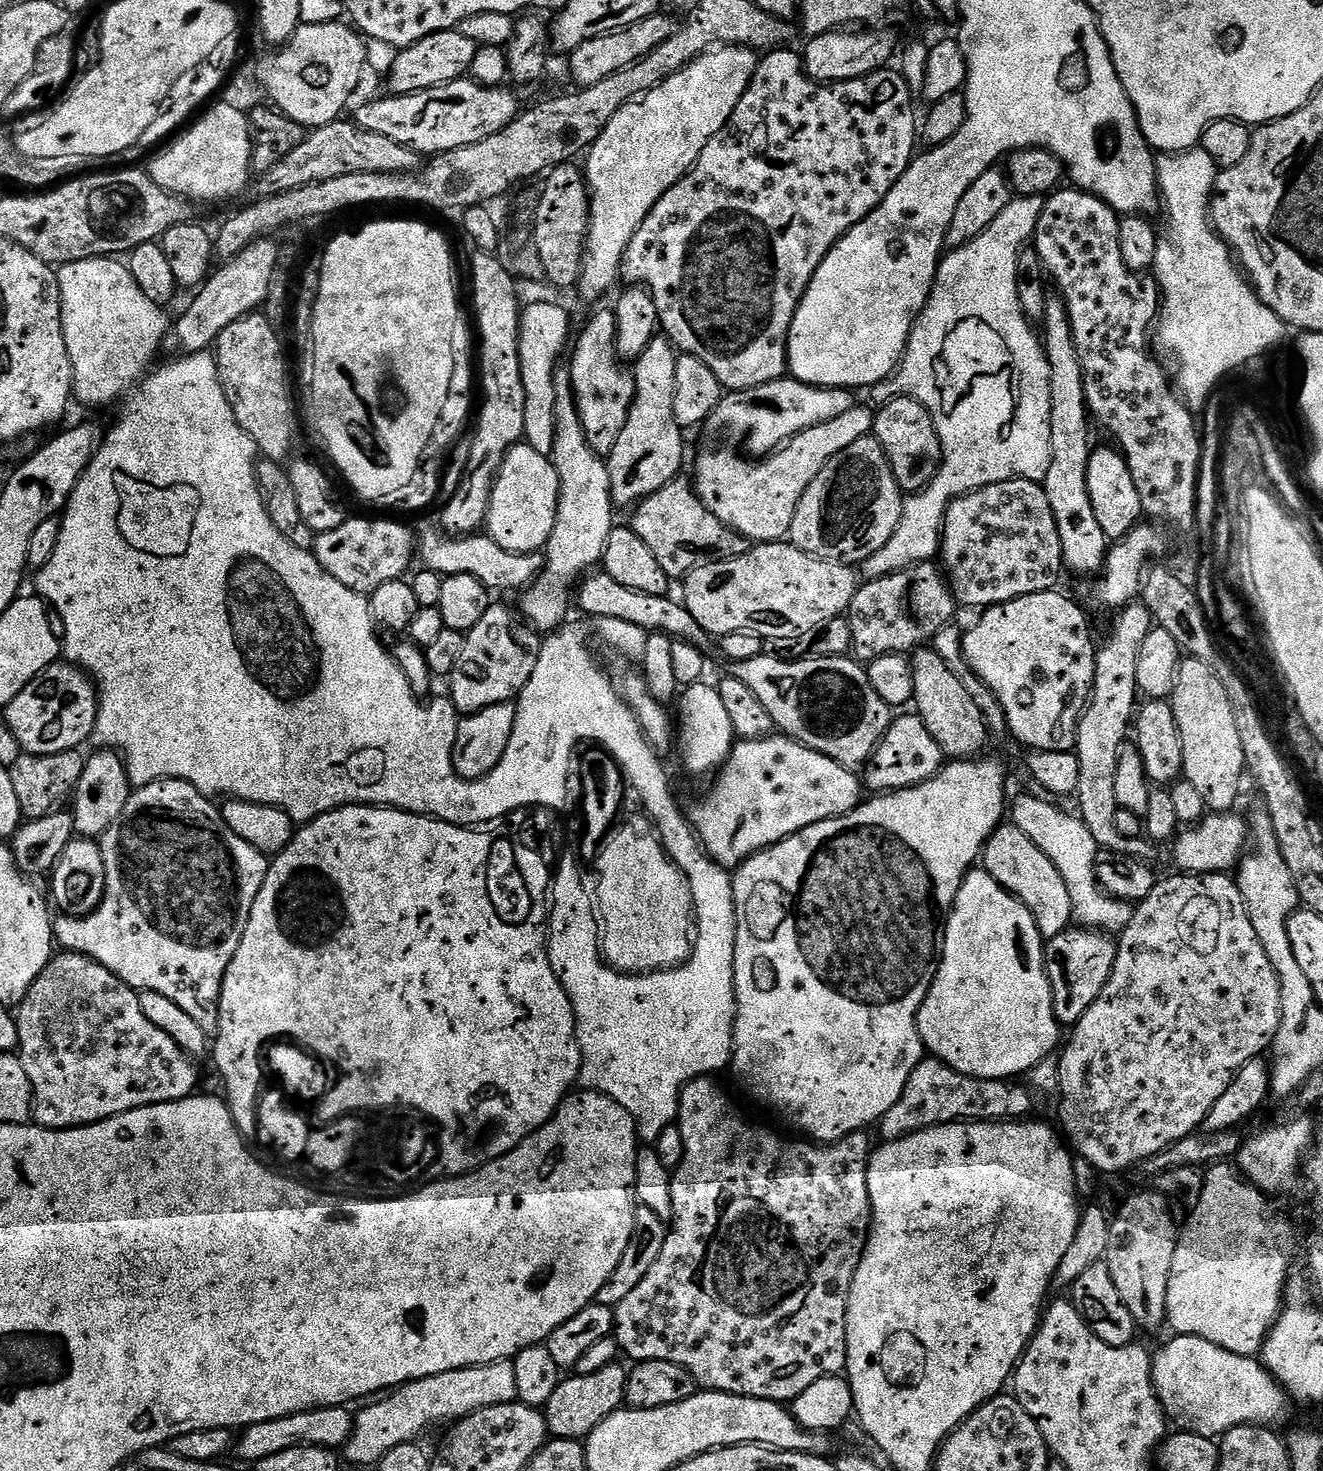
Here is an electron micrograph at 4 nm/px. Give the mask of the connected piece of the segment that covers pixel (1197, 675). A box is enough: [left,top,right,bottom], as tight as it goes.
[1170,658,1246,814]

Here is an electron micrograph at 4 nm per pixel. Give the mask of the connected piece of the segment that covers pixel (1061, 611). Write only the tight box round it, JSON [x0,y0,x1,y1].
[964,590,1097,752]

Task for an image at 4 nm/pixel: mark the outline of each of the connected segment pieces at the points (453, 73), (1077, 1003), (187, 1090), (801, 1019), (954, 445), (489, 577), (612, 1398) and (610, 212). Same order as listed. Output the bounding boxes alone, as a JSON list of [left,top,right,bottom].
[[386,30,478,96],[1046,926,1118,1026],[15,950,200,1128],[730,758,1006,1145],[862,204,1052,580],[418,531,544,592],[546,1362,628,1441],[578,47,758,300]]

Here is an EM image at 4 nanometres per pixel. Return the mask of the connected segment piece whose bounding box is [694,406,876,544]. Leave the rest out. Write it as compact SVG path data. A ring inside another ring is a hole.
M857 406L838 418L830 418L830 422L802 430L767 458L743 460L724 448L704 452L696 460L694 487L700 501L723 524L742 533L745 540L756 544L775 544L791 533L798 502L802 502L802 494L806 494L810 482L822 474L822 466L826 466L834 454L842 454L846 446L854 446L858 438L873 435L875 421L873 409Z

